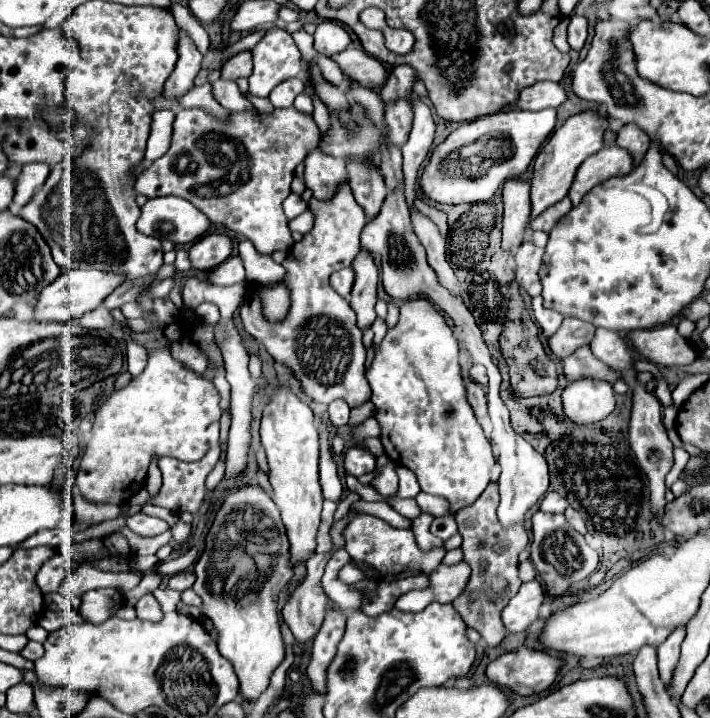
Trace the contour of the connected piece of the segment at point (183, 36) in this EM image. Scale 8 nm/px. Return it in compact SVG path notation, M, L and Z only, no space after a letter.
M178 28L178 62L176 62L174 72L164 84L166 96L176 98L176 96L186 94L194 86L192 80L200 72L200 62L202 62L202 54L198 52L190 36L182 28Z

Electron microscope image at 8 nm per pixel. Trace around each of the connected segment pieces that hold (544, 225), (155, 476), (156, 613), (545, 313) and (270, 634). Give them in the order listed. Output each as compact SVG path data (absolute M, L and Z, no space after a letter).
M564 198L564 200L560 200L558 204L550 206L546 212L542 212L538 218L534 218L534 220L530 222L530 228L532 228L532 230L542 230L542 232L548 234L548 232L556 226L558 218L566 216L566 214L570 212L570 208L572 208L570 198Z
M154 458L154 462L150 464L148 478L146 478L146 484L148 484L148 490L150 490L150 494L156 494L156 492L160 490L162 476L160 476L160 470L158 470L158 466L156 466L156 458Z
M144 594L144 596L138 600L136 612L138 612L138 618L140 618L140 620L152 620L152 622L158 622L158 620L162 618L160 604L158 604L158 600L156 600L152 594Z
M538 296L538 298L532 300L532 310L534 310L534 316L536 316L536 320L542 326L542 330L544 330L546 336L552 336L558 330L558 326L562 324L564 316L558 314L558 312L554 312L554 310L546 310L542 306L542 296Z
M242 484L224 496L220 510L214 516L210 532L206 536L206 548L194 564L194 592L202 598L202 608L198 612L188 612L194 618L200 614L208 616L218 628L218 650L224 658L228 658L236 670L240 680L240 700L256 702L262 690L270 682L270 674L284 658L284 642L278 626L278 594L284 584L292 578L292 566L288 564L288 540L284 532L284 524L280 520L280 512L272 502L270 494L256 484Z

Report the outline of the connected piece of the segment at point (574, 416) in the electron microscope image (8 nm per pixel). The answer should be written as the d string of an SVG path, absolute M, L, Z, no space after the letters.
M580 378L564 388L562 404L570 420L578 424L598 422L614 410L614 390L610 382Z

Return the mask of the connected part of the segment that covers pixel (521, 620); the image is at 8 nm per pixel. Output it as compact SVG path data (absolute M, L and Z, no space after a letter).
M538 580L520 586L518 594L502 610L502 622L508 632L524 632L536 618L538 608L544 602L544 586Z

